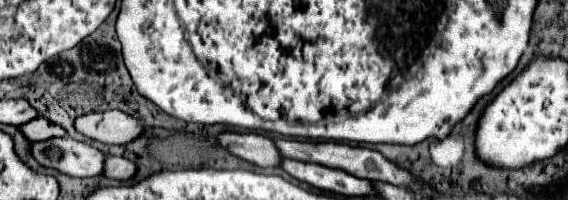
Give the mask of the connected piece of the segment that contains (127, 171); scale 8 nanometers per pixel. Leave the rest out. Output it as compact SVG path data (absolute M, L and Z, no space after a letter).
M107 156L105 160L105 176L115 178L115 180L131 180L137 174L137 164L127 160L127 158L119 158L119 156Z

